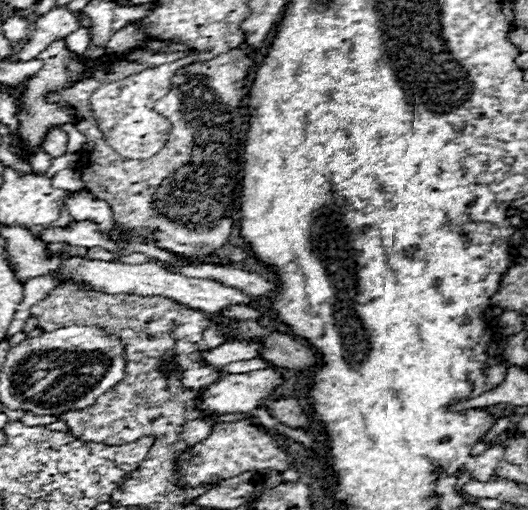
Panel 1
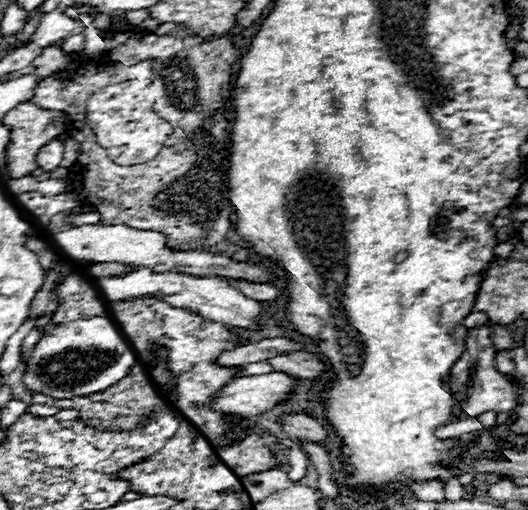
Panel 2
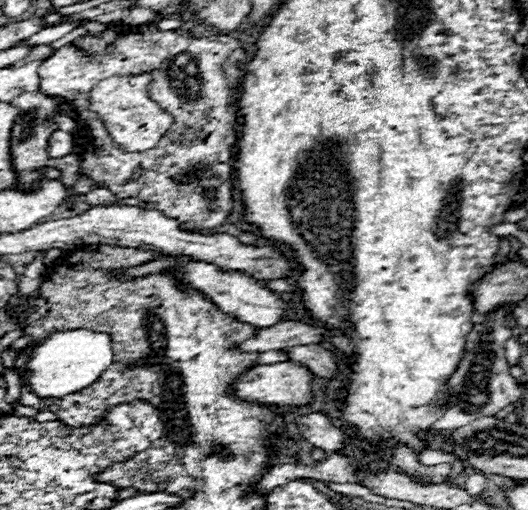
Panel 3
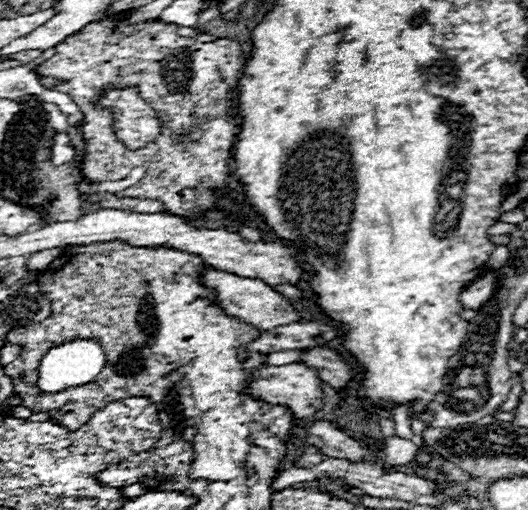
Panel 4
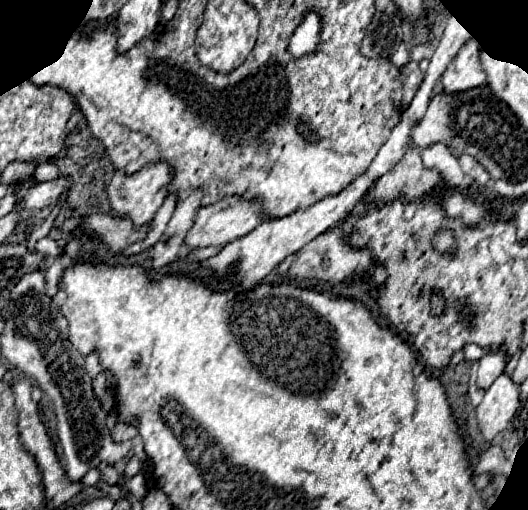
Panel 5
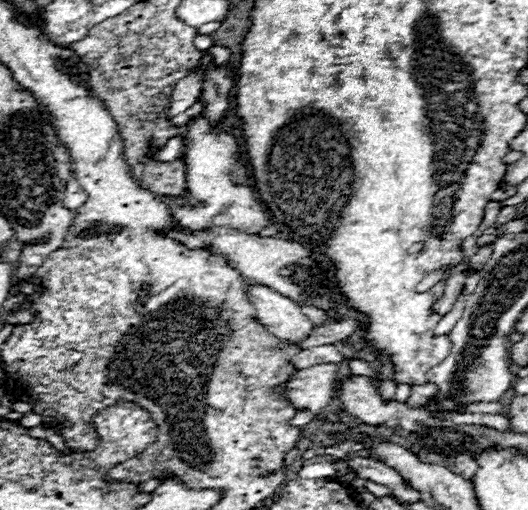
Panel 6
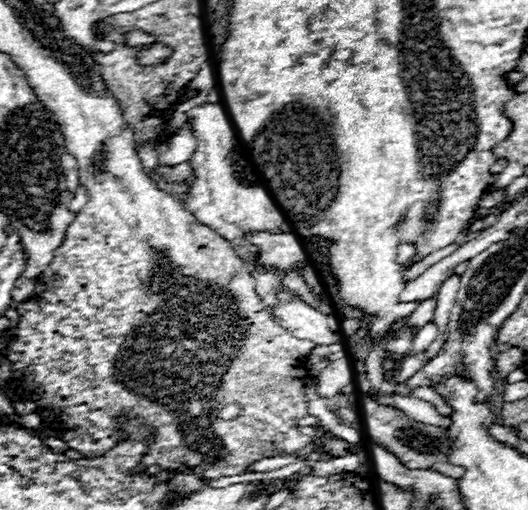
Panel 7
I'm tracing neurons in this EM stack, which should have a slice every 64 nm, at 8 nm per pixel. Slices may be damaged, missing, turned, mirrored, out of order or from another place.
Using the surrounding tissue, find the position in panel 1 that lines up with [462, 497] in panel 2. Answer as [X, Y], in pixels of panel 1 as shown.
[468, 475]

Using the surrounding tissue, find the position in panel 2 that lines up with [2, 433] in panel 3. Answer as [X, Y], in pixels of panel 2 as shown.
[16, 433]

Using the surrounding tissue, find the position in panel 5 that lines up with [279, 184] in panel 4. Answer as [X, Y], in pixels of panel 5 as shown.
[308, 313]

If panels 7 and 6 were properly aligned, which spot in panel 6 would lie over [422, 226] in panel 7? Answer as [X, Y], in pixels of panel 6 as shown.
[433, 222]

